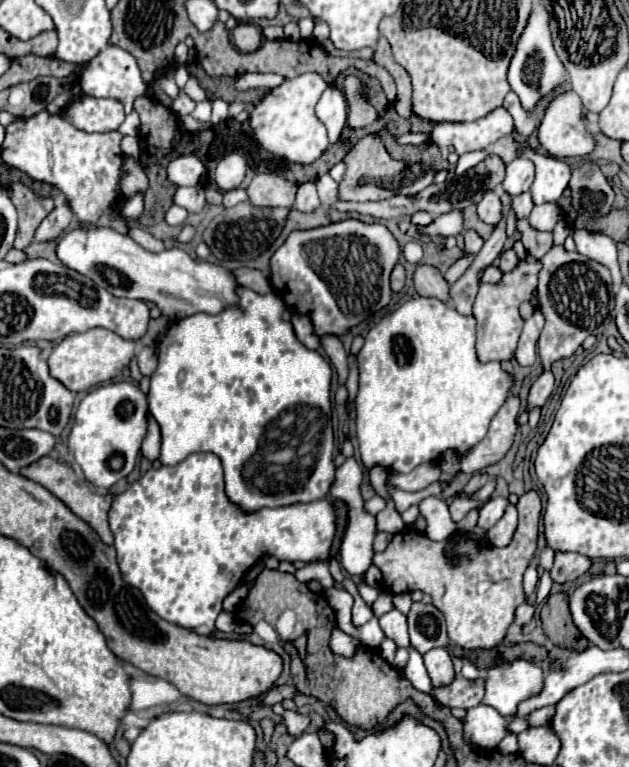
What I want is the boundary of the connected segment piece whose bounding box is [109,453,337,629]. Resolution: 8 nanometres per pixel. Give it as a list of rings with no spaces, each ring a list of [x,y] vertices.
[[[195,453],[175,467],[149,469],[125,493],[119,493],[115,497],[109,511],[109,527],[111,521],[117,561],[123,579],[143,593],[149,609],[155,611],[161,619],[187,629],[213,627],[225,595],[243,581],[245,571],[263,553],[291,563],[329,559],[337,529],[335,505],[331,499],[261,509],[259,513],[251,515],[241,513],[223,491],[223,467],[219,457],[213,453]]]

